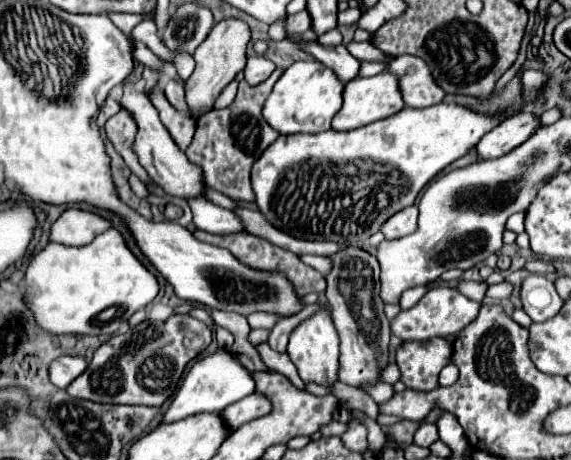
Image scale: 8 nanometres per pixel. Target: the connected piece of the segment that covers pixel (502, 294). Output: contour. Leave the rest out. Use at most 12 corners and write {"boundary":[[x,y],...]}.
{"boundary":[[503,281],[490,285],[486,296],[506,299],[513,291],[512,284]]}

